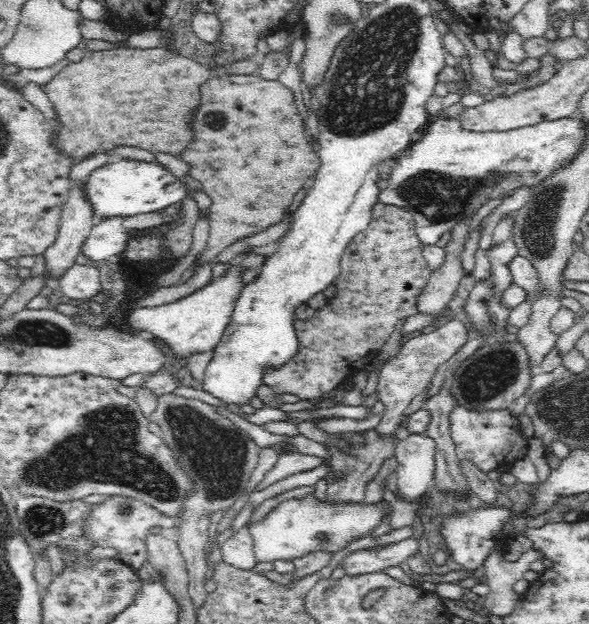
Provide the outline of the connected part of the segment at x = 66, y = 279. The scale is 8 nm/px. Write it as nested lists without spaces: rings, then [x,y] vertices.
[[[97,265],[69,266],[56,281],[56,286],[67,300],[82,302],[91,300],[100,292],[100,275]]]

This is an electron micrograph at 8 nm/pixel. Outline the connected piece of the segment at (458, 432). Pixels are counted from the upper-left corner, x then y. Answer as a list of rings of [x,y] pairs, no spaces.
[[[456,405],[449,414],[448,432],[459,459],[470,461],[470,464],[486,473],[498,471],[504,465],[510,468],[524,460],[528,456],[528,440],[522,437],[518,419],[512,418],[508,410],[474,412]]]

